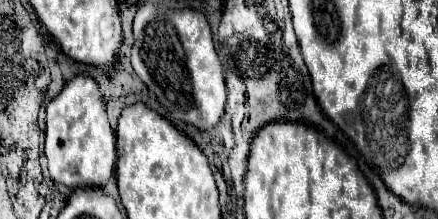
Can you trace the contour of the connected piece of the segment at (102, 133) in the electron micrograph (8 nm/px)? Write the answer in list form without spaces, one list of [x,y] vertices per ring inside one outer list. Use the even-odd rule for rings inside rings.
[[[75,76],[65,84],[61,94],[47,104],[45,154],[49,160],[51,178],[69,188],[101,188],[113,176],[117,160],[115,134],[111,132],[105,102],[95,80],[87,76]]]

